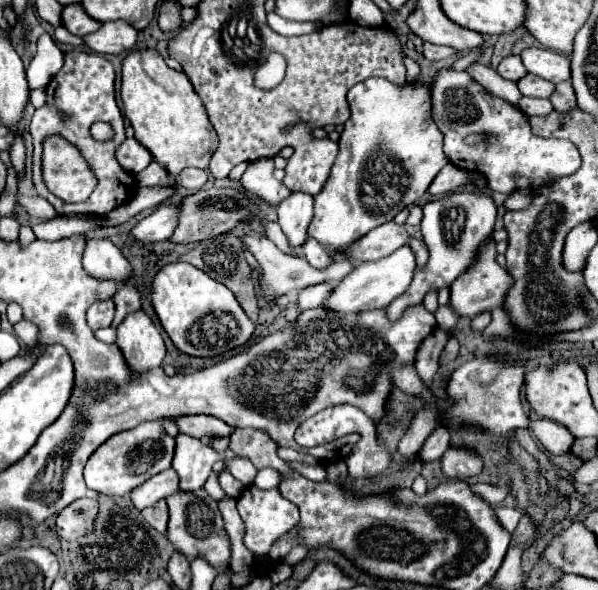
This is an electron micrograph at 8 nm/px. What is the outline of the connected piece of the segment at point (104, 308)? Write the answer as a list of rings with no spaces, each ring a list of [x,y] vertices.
[[[98,300],[88,308],[88,326],[92,330],[106,328],[114,320],[115,304],[113,300]]]

